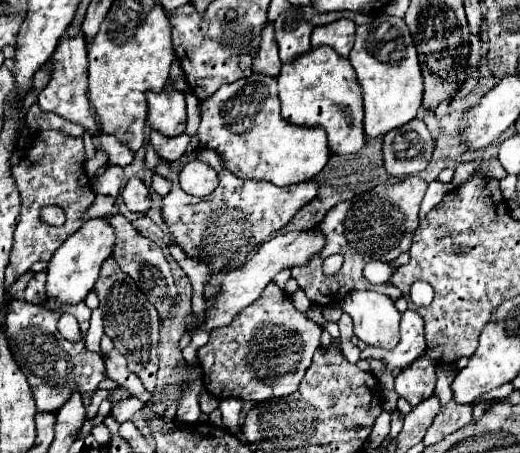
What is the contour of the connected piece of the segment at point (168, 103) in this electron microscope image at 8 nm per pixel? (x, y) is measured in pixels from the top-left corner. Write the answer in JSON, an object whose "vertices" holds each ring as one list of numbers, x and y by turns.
{"vertices":[[161,91,161,93,147,93,149,103,149,125,167,135,175,137,185,131,187,125,187,105,183,91]]}

